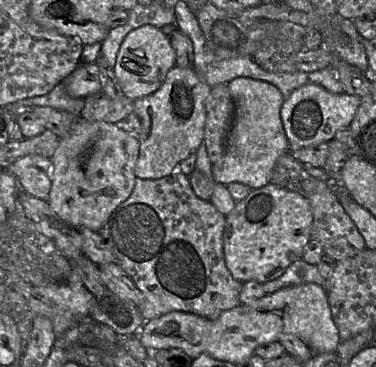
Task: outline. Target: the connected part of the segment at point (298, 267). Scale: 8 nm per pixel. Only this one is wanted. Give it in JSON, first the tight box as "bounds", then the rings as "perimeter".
{"bounds":[263,259,326,295],"perimeter":[[[300,259],[292,263],[281,277],[263,284],[263,287],[266,295],[271,295],[283,288],[306,283],[316,283],[325,288],[326,279],[319,273],[317,265]]]}

